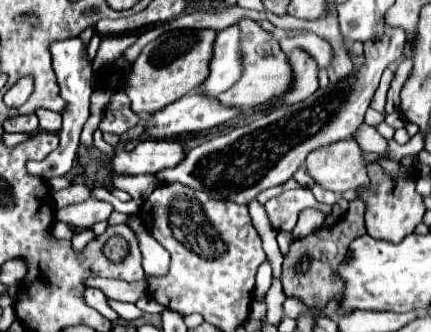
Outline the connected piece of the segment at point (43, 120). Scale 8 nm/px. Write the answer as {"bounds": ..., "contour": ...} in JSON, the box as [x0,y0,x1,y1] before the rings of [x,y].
{"bounds":[34,108,62,132],"contour":[[[38,108],[34,114],[40,120],[40,128],[46,132],[58,132],[62,128],[62,114],[46,110],[46,108]]]}

